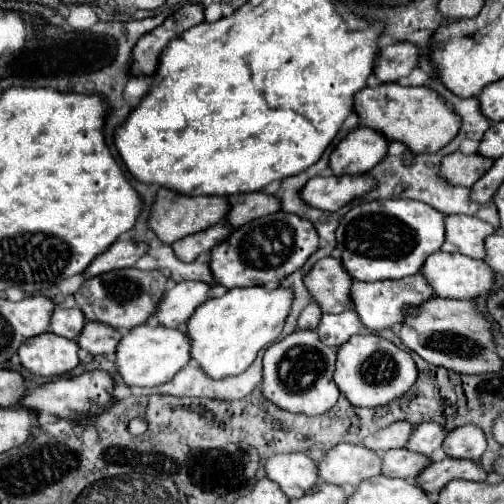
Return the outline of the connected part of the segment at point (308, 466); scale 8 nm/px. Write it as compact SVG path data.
M277 454L269 458L265 472L291 500L301 498L317 484L317 462L307 454Z

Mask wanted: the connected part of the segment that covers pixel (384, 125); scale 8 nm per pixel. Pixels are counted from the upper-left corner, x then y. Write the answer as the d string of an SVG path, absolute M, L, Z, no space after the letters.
M397 82L379 84L375 88L365 86L353 96L353 110L359 116L361 126L373 128L389 140L403 142L415 154L441 150L459 130L457 114L453 114L453 110L449 110L445 102L425 86L399 86Z

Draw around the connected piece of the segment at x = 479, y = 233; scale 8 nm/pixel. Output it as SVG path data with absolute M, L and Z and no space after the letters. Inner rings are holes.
M465 214L445 216L445 242L443 252L459 252L471 258L483 258L483 240L497 232L495 226Z

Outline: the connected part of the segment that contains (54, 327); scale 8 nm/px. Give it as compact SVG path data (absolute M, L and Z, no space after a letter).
M55 308L53 316L51 316L49 332L69 338L69 340L75 340L77 334L83 330L83 326L85 326L85 316L81 314L79 308L71 308L71 310Z

